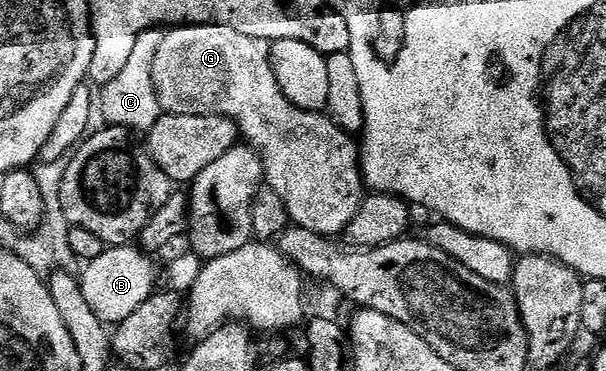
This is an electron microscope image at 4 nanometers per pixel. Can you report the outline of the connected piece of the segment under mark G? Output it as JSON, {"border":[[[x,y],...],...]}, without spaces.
{"border":[[[213,23],[175,26],[163,34],[160,49],[154,53],[152,85],[165,114],[226,118],[234,122],[239,136],[261,155],[266,170],[265,186],[280,193],[293,226],[327,237],[349,232],[352,221],[362,212],[364,200],[359,144],[355,140],[353,143],[351,132],[337,127],[329,114],[305,111],[284,97],[276,73],[272,73],[267,48],[261,42],[243,39],[227,27],[215,27]]]}

